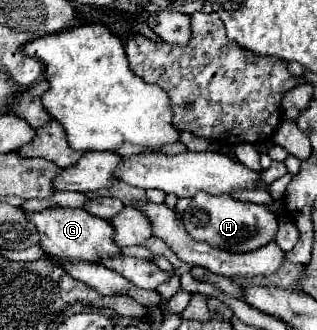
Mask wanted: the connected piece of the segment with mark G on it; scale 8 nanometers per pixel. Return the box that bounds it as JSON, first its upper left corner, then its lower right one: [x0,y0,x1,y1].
[28,207,122,263]

